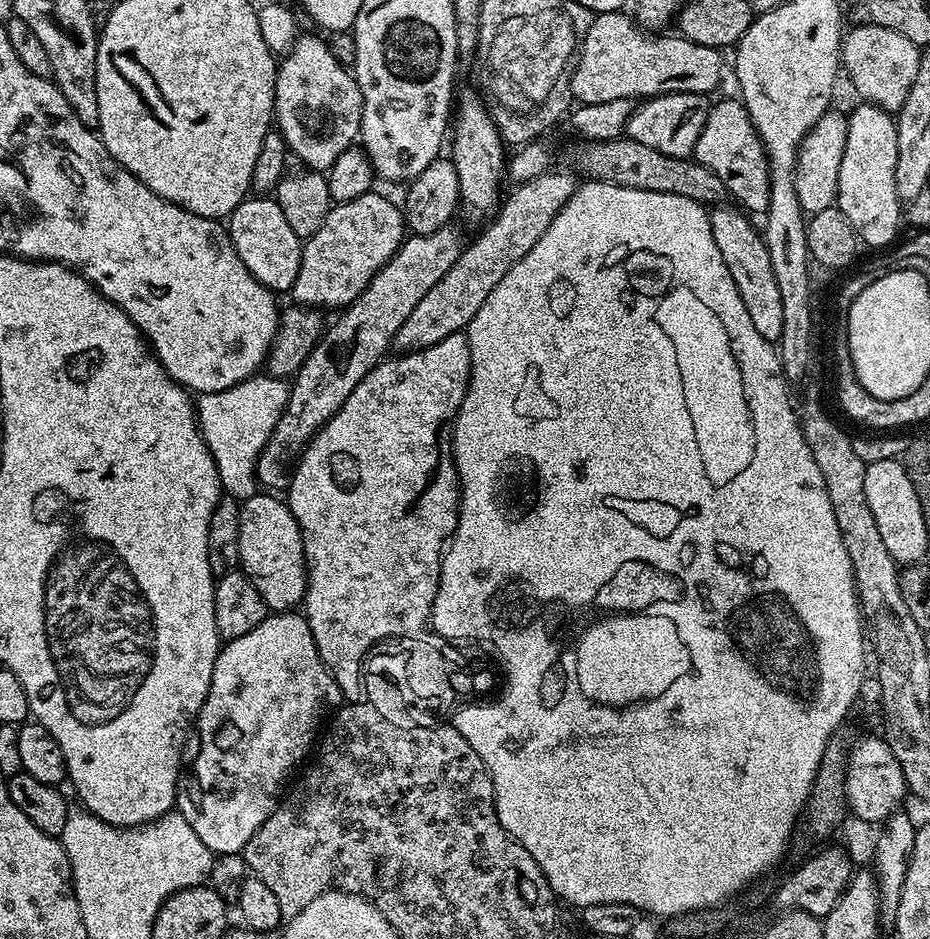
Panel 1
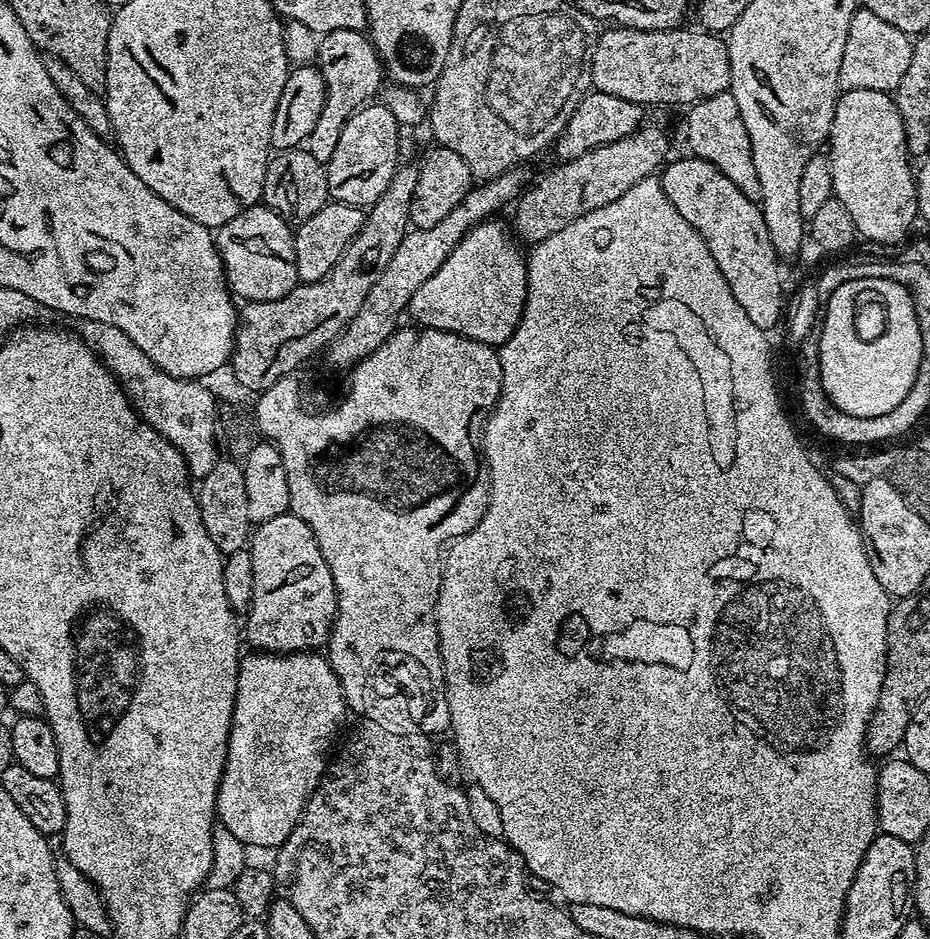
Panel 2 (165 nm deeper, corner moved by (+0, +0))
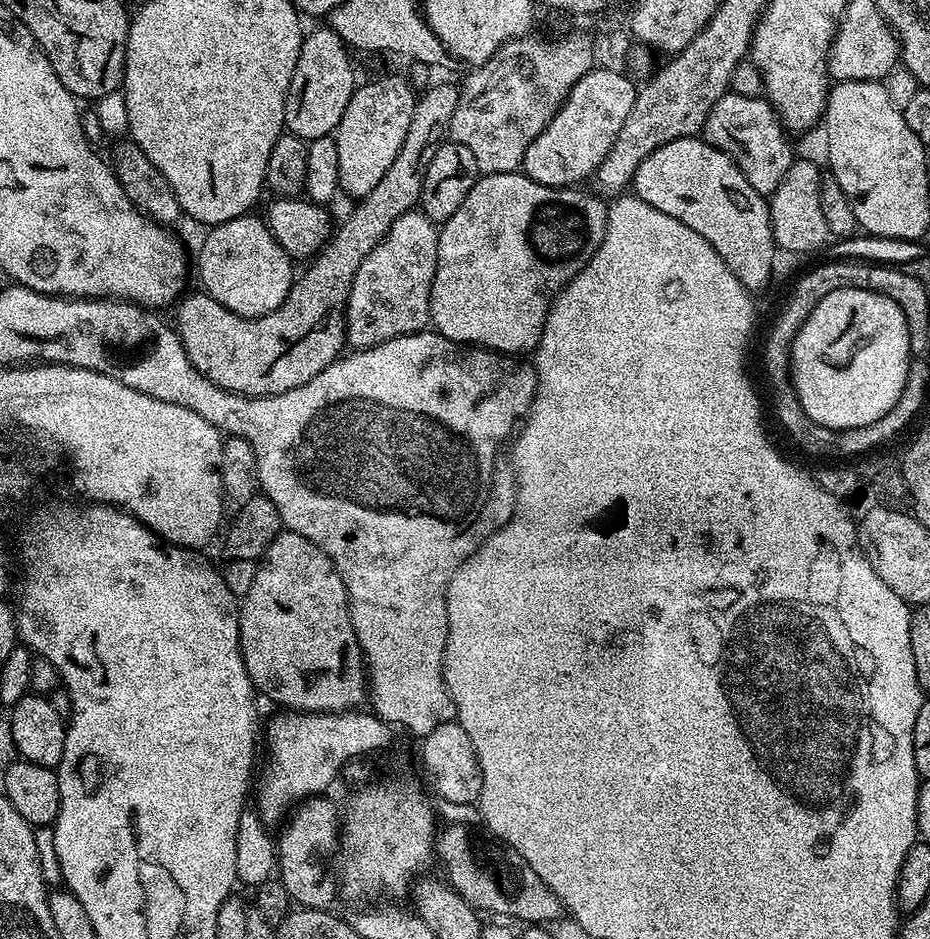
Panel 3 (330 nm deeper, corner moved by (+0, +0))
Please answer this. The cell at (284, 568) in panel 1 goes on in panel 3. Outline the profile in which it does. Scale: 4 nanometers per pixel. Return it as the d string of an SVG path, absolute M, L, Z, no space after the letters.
M287 530L281 531L280 535L274 538L272 545L264 551L262 559L259 561L256 569L256 577L254 578L254 586L250 586L250 594L246 594L242 597L242 603L240 604L240 653L244 659L244 665L248 671L248 677L252 680L252 686L256 689L257 693L261 697L269 696L276 704L281 704L279 707L284 710L291 710L294 712L347 712L349 710L356 710L361 707L360 703L365 703L366 697L369 695L368 690L368 673L366 671L366 665L364 663L364 652L360 648L358 638L354 634L354 626L350 622L350 610L348 609L348 595L344 589L344 583L340 577L340 572L336 569L336 565L333 564L332 559L326 555L320 548L319 544L312 544L306 539L305 536L299 536L297 532L289 532Z

